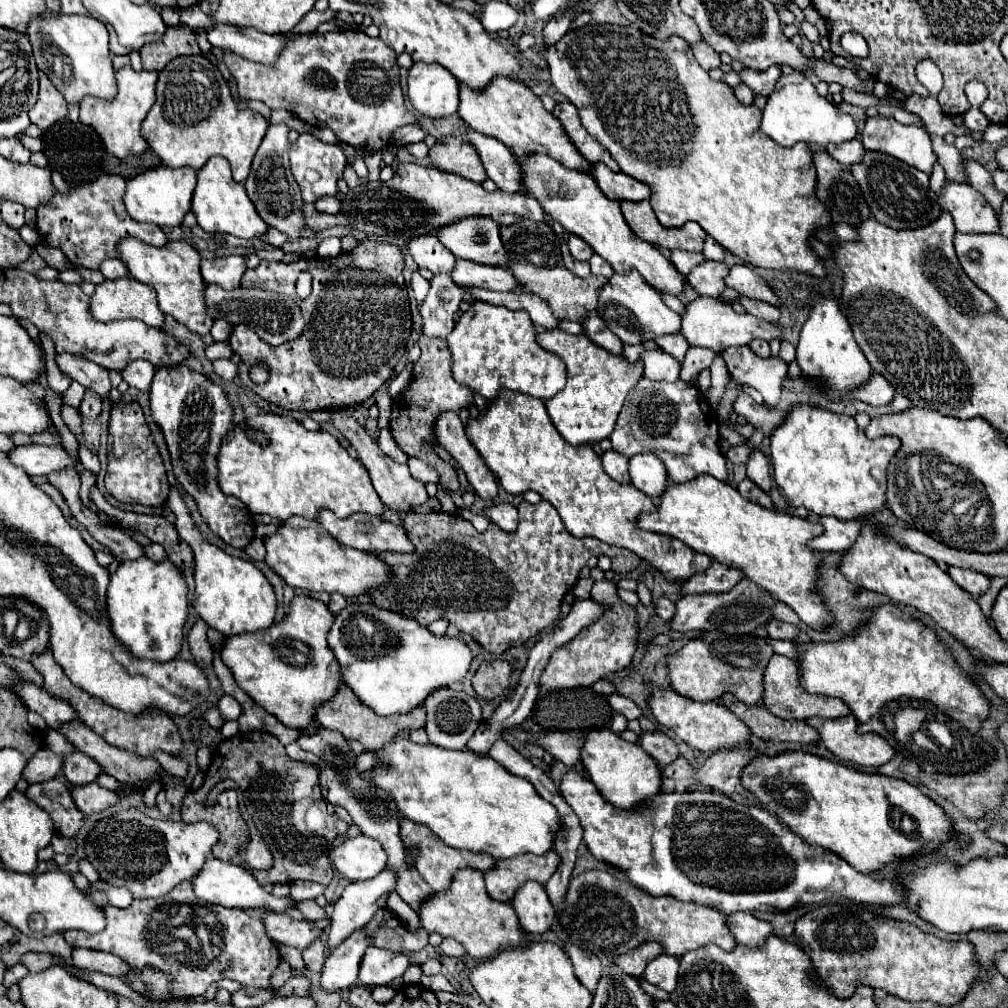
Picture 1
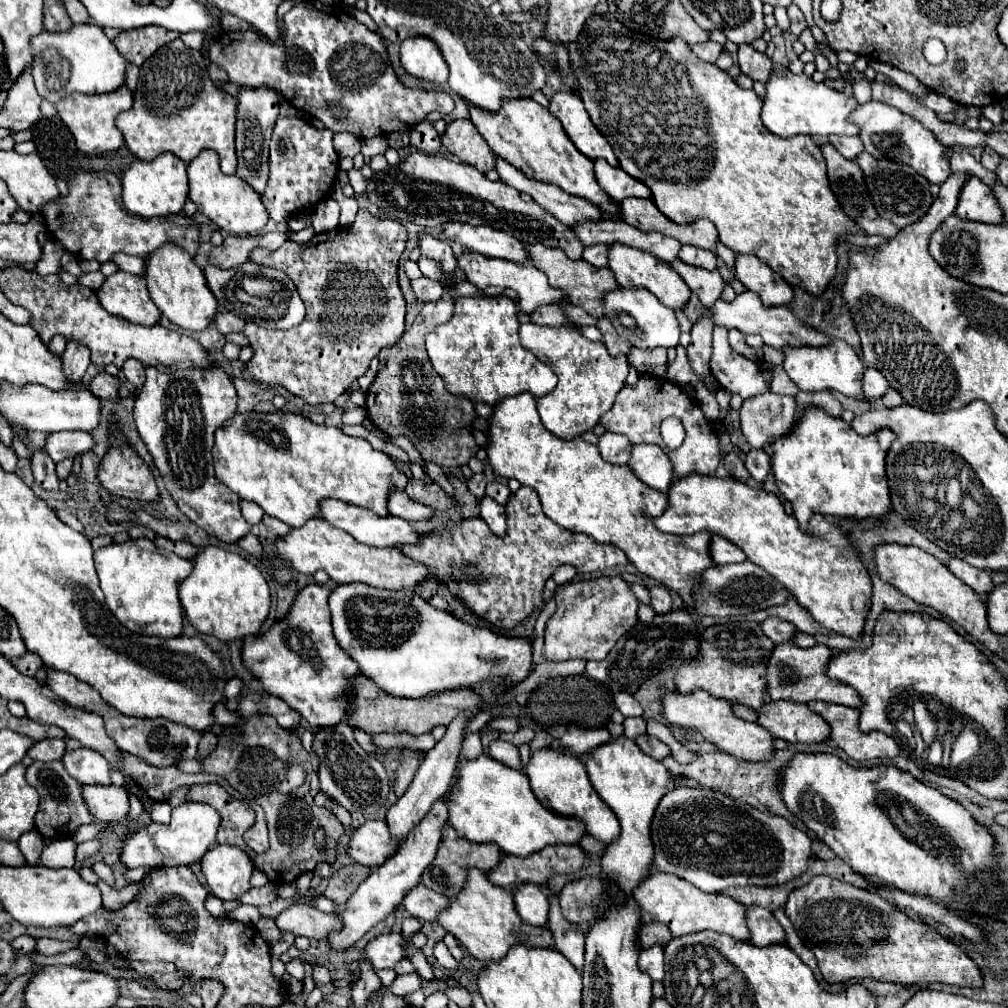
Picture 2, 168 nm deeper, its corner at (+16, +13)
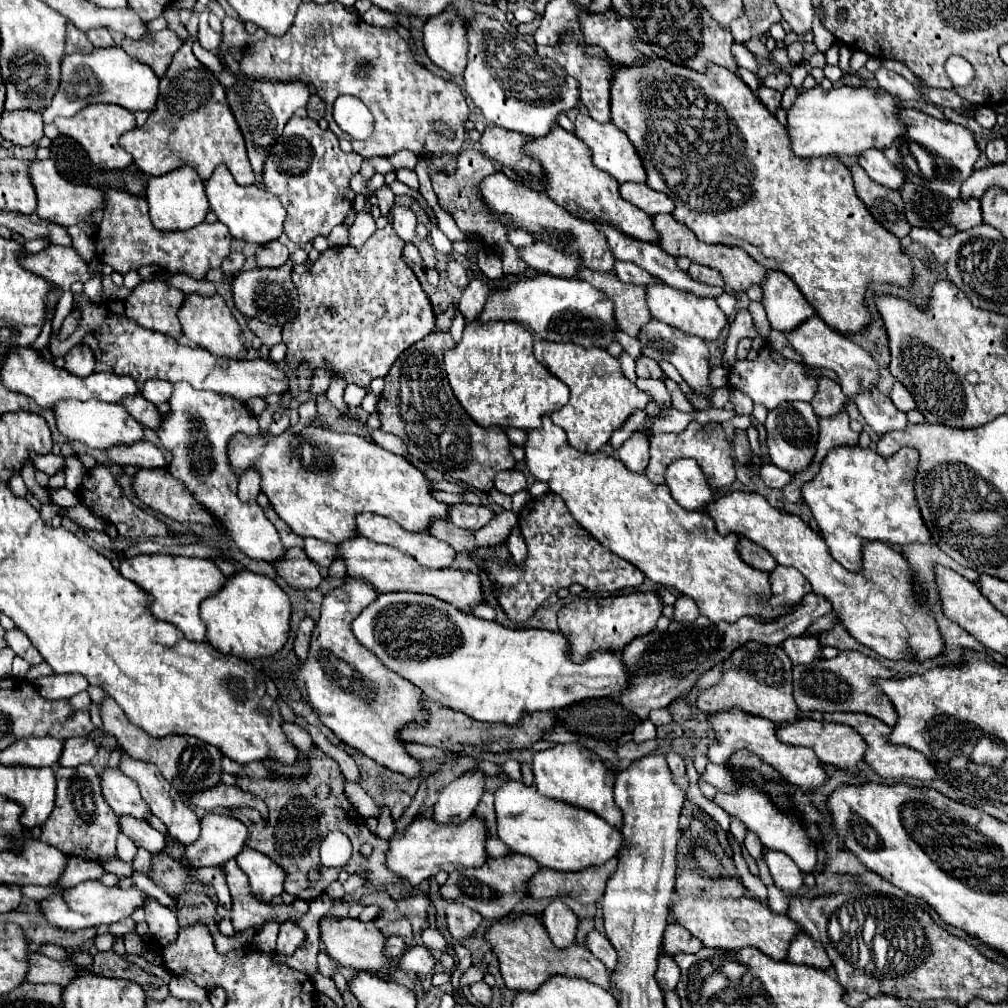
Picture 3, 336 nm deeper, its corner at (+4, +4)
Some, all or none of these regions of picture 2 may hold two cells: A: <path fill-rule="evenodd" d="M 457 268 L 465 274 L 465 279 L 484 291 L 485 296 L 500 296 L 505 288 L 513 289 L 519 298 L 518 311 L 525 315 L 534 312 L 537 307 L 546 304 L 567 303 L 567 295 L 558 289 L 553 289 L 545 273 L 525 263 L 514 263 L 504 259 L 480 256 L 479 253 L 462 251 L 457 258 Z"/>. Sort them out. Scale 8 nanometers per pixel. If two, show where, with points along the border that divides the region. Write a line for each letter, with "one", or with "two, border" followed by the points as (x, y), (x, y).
A: one

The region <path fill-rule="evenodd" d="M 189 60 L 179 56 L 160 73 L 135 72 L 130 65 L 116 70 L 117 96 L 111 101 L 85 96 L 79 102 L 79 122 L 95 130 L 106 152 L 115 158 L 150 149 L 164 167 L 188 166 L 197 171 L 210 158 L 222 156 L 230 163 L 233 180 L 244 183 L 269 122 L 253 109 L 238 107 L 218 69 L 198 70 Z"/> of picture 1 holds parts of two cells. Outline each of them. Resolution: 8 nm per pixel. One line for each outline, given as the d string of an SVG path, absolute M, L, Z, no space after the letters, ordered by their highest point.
M179 56L160 71L155 102L141 124L141 135L164 167L188 166L197 171L210 158L222 156L230 163L233 180L244 183L269 122L253 109L238 107L229 83L218 69L198 70L198 66L192 66L189 60Z
M124 66L115 71L117 96L111 101L104 101L94 96L85 96L79 102L79 122L95 130L108 154L123 159L130 155L140 155L149 149L148 143L140 132L141 124L155 102L155 86L158 72L142 70L135 72L131 66Z

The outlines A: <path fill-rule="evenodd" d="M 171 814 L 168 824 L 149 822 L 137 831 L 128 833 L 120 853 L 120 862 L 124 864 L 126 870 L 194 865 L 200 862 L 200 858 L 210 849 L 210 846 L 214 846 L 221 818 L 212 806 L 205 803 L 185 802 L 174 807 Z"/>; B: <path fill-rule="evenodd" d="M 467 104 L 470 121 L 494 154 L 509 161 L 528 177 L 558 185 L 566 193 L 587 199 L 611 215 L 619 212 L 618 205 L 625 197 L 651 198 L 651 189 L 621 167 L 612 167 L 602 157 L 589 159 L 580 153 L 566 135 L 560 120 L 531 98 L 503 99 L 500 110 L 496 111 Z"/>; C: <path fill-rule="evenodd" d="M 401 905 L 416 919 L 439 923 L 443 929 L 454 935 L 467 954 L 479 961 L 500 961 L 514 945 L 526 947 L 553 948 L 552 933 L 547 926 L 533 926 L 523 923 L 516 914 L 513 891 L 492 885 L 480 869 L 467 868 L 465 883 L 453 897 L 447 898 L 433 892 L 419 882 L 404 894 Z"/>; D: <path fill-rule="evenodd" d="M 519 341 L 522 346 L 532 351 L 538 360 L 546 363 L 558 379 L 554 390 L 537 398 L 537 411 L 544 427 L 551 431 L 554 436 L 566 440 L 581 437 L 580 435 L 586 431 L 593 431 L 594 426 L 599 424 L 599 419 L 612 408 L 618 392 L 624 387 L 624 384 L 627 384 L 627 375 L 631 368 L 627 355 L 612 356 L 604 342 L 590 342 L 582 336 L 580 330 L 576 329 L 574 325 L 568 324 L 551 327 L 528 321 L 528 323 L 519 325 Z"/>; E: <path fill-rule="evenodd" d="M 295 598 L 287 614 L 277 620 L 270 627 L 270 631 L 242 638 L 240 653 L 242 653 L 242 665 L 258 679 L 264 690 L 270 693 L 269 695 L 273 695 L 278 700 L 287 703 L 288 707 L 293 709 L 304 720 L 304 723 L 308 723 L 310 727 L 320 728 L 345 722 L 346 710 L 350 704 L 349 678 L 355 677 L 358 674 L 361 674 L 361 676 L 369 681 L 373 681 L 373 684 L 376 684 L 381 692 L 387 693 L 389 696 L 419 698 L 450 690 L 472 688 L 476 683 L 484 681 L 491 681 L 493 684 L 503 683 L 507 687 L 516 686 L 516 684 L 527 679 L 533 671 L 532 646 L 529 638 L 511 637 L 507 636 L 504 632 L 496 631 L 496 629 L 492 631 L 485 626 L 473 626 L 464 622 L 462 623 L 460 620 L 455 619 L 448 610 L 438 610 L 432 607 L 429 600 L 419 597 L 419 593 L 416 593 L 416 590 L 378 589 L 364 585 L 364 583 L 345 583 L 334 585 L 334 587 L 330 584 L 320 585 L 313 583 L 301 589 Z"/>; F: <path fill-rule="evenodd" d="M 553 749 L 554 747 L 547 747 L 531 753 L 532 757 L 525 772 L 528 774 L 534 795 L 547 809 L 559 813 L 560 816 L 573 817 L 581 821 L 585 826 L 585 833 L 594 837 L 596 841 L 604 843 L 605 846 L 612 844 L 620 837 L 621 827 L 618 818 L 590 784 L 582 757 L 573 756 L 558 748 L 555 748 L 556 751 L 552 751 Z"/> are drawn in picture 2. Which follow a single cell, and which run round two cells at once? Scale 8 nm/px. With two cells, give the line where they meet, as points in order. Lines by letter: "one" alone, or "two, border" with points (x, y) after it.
A: one
B: two, border (593, 159), (592, 168), (597, 184), (617, 206)
C: two, border (449, 898), (447, 904), (436, 915), (435, 921)
D: one
E: two, border (333, 587), (327, 598), (332, 634), (337, 644), (357, 664), (360, 673)
F: one

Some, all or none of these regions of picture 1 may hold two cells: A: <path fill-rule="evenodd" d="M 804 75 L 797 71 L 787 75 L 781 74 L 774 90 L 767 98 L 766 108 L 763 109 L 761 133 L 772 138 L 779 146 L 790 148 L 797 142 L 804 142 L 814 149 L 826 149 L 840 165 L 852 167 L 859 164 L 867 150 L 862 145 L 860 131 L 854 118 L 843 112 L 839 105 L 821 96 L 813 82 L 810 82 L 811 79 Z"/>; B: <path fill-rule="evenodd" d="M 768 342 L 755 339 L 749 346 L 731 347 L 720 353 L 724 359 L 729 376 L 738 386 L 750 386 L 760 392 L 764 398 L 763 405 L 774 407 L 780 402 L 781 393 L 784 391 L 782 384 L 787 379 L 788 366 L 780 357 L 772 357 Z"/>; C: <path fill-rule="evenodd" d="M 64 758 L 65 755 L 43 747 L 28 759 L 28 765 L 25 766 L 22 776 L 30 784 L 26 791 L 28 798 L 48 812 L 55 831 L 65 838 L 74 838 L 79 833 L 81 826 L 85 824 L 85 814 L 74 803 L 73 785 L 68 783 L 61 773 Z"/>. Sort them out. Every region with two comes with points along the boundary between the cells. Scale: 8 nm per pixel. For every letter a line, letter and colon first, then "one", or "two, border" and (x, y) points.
A: two, border (859, 138), (854, 137), (847, 141), (830, 143), (824, 148)
B: two, border (749, 346), (757, 355), (765, 358), (771, 357)
C: two, border (61, 774), (56, 774), (45, 781), (30, 784)

